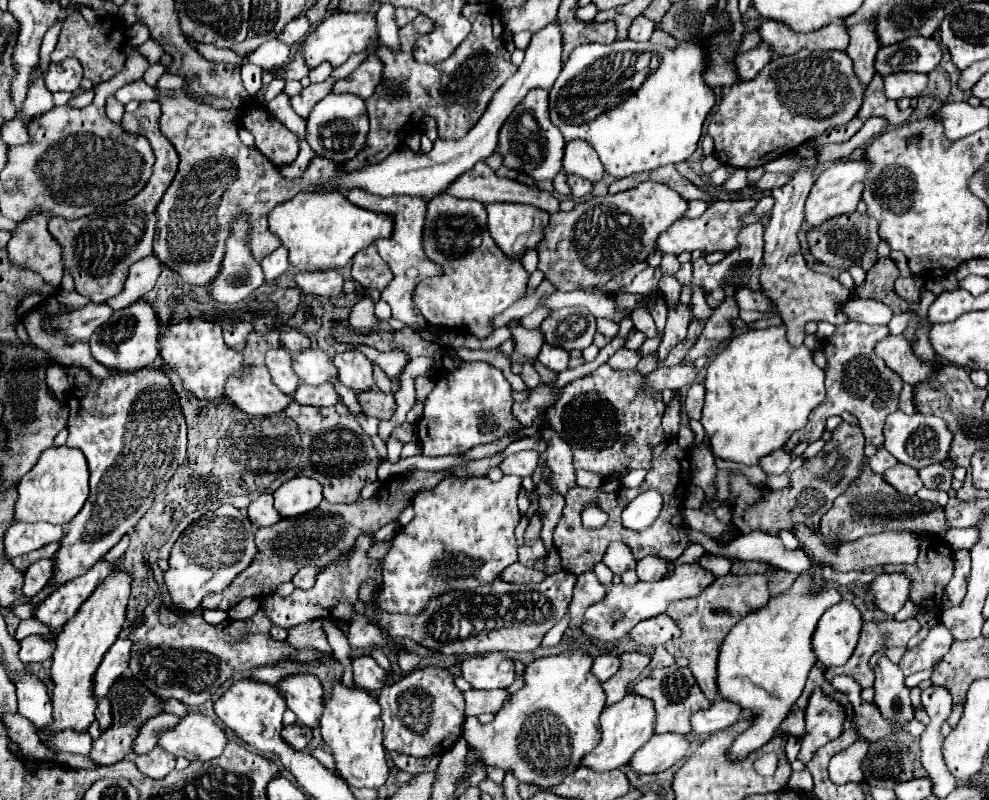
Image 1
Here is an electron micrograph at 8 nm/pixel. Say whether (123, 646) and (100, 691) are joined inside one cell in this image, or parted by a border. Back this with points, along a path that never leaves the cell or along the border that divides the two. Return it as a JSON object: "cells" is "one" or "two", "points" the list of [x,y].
{"cells":"one","points":[[106,665]]}

